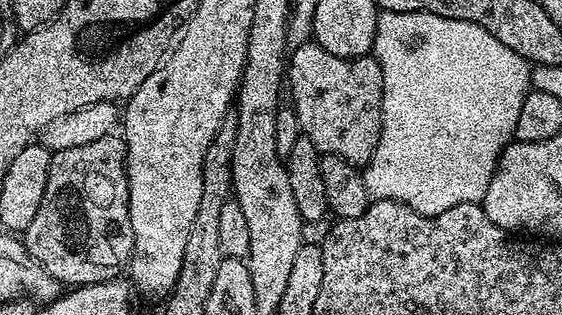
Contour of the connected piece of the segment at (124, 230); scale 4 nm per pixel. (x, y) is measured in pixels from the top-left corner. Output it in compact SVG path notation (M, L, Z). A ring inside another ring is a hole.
M111 135L104 139L96 139L96 143L84 143L84 147L68 147L68 151L60 151L53 154L50 159L50 170L48 171L48 187L44 187L44 199L40 199L40 208L32 223L28 223L24 234L24 244L32 259L48 271L48 275L55 277L63 286L77 287L79 285L95 285L101 281L113 281L119 276L118 273L127 268L132 255L132 219L130 218L130 204L128 203L128 175L126 174L126 142L121 136Z

